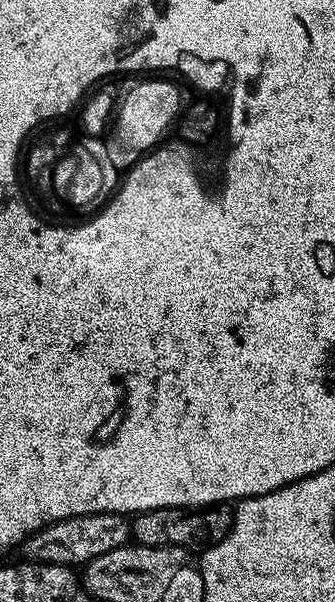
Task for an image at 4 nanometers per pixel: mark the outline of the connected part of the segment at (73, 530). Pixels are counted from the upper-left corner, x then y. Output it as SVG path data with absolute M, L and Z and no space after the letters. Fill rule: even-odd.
M112 512L85 514L75 518L65 518L54 522L51 526L43 526L22 543L20 553L28 562L47 562L57 566L82 568L86 563L96 560L96 556L104 556L104 552L112 552L112 548L127 545L131 538L127 515Z

